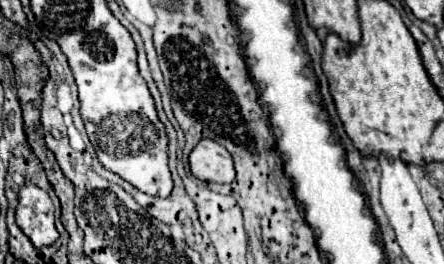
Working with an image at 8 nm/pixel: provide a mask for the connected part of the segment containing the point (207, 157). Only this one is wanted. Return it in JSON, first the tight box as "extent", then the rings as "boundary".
{"extent":[189,138,235,184],"boundary":[[[203,138],[189,154],[191,174],[205,182],[229,184],[235,178],[231,154],[211,138]]]}

